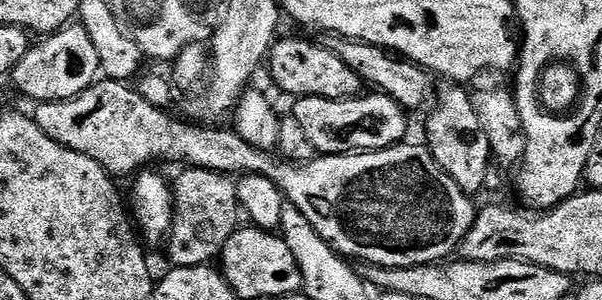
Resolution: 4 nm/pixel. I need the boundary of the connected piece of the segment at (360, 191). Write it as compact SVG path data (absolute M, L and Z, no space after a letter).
M99 79L88 90L84 90L79 96L74 96L70 100L47 100L39 103L35 112L32 112L32 118L40 126L40 130L44 130L44 134L48 134L48 138L52 138L56 142L60 142L65 148L76 150L80 154L84 154L88 158L92 158L92 162L96 162L104 171L109 172L115 178L121 176L133 177L135 174L142 172L154 166L157 160L167 160L170 164L182 164L178 166L193 166L203 168L204 170L212 170L213 172L224 172L231 178L241 178L243 176L263 176L268 178L282 192L283 197L289 203L301 211L302 214L310 222L316 230L316 234L320 234L320 238L324 238L324 242L331 244L341 256L349 258L351 261L359 262L363 265L378 265L380 267L418 267L421 264L437 264L445 261L450 255L449 252L461 245L462 239L468 234L468 230L474 224L476 215L476 207L471 197L456 184L442 167L436 162L436 158L431 154L429 147L423 146L421 143L410 144L411 142L403 142L401 144L393 144L390 148L384 150L376 150L375 152L351 152L345 156L324 156L319 155L313 160L309 160L307 164L292 164L289 160L279 158L273 151L257 148L252 146L252 142L244 142L242 135L233 127L218 128L222 126L199 126L194 122L187 122L185 119L177 120L165 108L157 108L152 106L152 102L148 102L143 98L137 90L137 87L131 86L129 83L121 80Z

